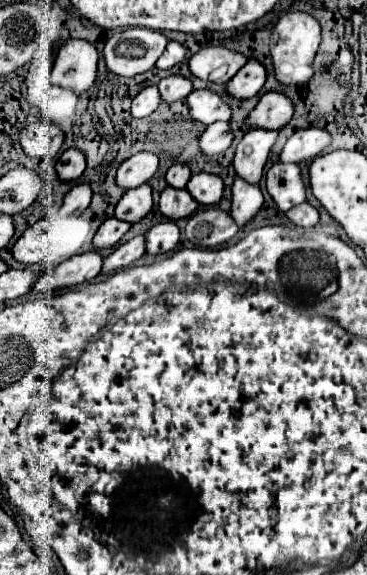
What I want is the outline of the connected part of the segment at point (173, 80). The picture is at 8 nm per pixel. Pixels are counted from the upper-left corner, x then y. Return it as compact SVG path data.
M170 75L158 83L158 91L160 91L162 101L170 105L174 101L186 99L188 93L192 91L192 83L190 83L190 79L182 77L182 75Z

